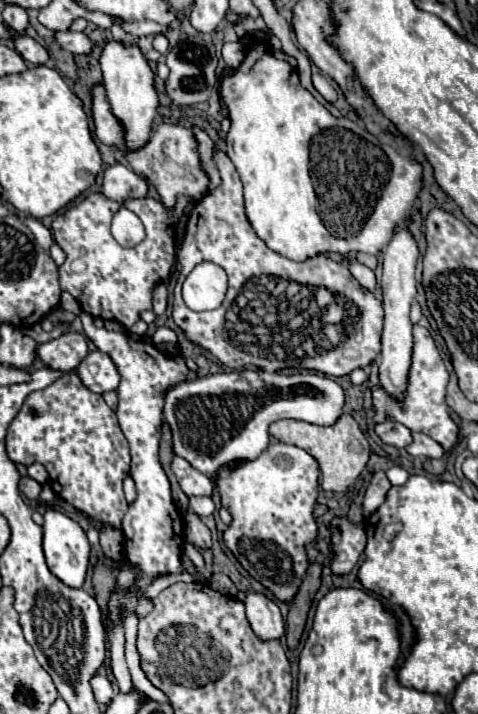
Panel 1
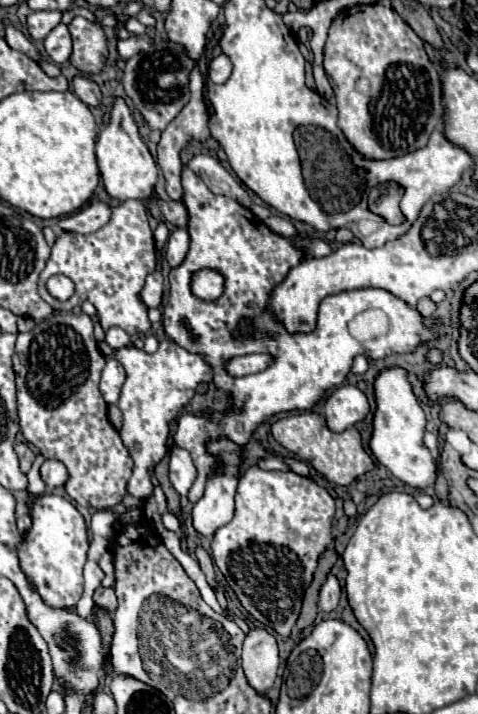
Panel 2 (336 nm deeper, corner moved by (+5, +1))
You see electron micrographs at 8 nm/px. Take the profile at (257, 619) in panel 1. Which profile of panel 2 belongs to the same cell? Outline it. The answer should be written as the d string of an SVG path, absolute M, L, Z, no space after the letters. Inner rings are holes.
M253 629L243 643L243 671L249 685L259 693L267 695L273 687L279 667L277 641L265 629Z

